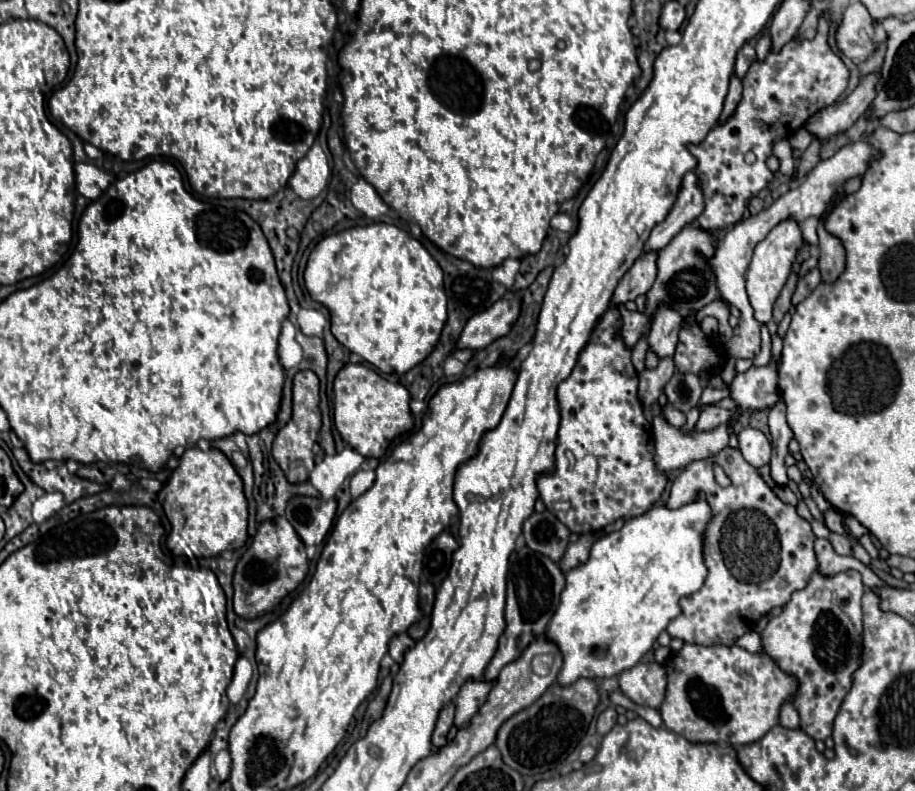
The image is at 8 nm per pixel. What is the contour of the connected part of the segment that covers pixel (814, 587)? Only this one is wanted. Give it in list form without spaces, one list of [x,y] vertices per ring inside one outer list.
[[[847,570],[835,574],[833,578],[821,576],[815,572],[807,584],[807,588],[795,592],[783,612],[769,620],[767,628],[761,632],[763,650],[769,658],[777,662],[777,666],[797,678],[799,686],[793,694],[793,706],[801,718],[801,730],[807,732],[813,740],[825,740],[833,732],[833,720],[843,704],[845,694],[851,690],[853,674],[861,666],[861,648],[863,648],[863,614],[861,614],[861,598],[865,594],[865,584],[857,570]]]

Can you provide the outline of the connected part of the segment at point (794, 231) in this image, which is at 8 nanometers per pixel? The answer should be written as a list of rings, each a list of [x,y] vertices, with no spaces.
[[[785,220],[779,222],[763,242],[759,242],[759,246],[755,246],[753,250],[753,258],[749,262],[749,270],[745,276],[745,286],[747,286],[747,294],[749,294],[749,302],[755,310],[755,320],[761,324],[771,322],[771,310],[773,304],[791,272],[791,264],[795,262],[795,254],[803,244],[803,236],[799,226],[793,220]]]

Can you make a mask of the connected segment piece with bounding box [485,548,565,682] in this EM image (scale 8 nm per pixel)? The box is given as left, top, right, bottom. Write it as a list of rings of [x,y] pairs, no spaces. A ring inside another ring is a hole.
[[[517,548],[507,576],[507,608],[505,608],[507,626],[499,640],[499,648],[485,670],[485,682],[495,682],[503,666],[519,658],[531,642],[543,636],[543,632],[547,630],[547,622],[553,618],[559,606],[559,594],[563,586],[565,586],[565,576],[551,558],[537,554],[529,548]]]

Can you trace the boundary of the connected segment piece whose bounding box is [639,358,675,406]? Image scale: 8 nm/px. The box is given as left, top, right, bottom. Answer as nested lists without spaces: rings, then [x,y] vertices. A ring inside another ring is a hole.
[[[661,358],[659,366],[655,370],[645,370],[639,376],[639,398],[645,406],[653,404],[659,398],[661,388],[667,384],[667,380],[675,372],[675,360],[673,358]]]

